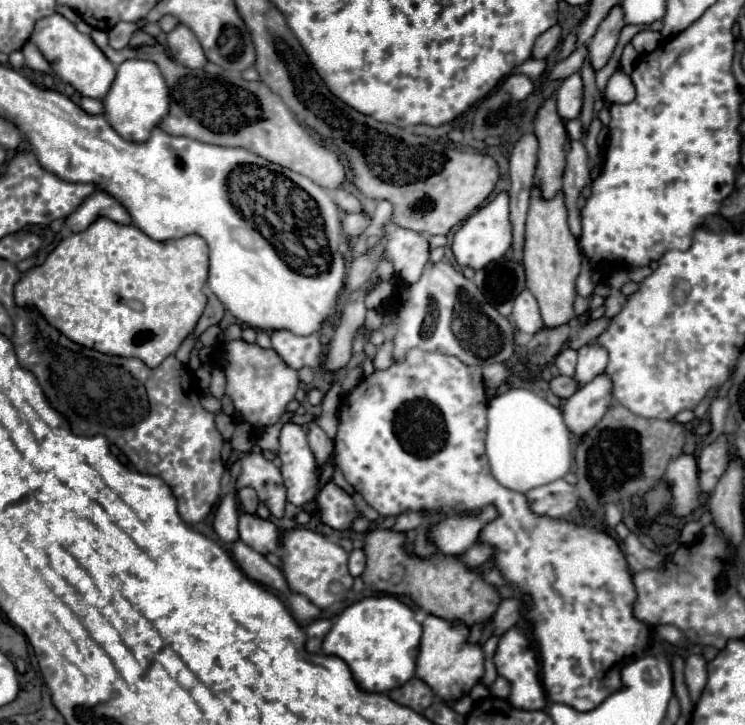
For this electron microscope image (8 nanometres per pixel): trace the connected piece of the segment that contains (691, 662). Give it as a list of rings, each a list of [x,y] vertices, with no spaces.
[[[694,653],[686,659],[686,685],[690,691],[692,703],[698,701],[700,691],[704,689],[704,683],[706,683],[706,659]]]

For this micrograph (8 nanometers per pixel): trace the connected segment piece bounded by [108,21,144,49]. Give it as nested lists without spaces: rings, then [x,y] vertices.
[[[120,21],[120,23],[116,23],[112,29],[110,29],[110,45],[114,47],[114,49],[124,49],[126,47],[126,43],[128,43],[128,39],[130,39],[130,35],[136,31],[136,29],[140,29],[144,25],[144,21],[138,21],[138,23],[126,23],[126,21]]]

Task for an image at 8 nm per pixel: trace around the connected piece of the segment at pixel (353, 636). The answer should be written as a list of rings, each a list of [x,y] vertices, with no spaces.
[[[378,595],[346,607],[324,637],[322,651],[344,659],[364,691],[388,693],[416,675],[420,635],[422,627],[408,605],[394,595]]]

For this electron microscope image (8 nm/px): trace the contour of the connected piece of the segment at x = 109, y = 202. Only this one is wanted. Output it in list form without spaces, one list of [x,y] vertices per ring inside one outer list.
[[[94,191],[68,219],[66,219],[66,227],[68,231],[76,233],[76,231],[84,231],[90,223],[94,223],[98,217],[108,217],[120,225],[128,225],[132,223],[126,207],[112,195],[108,195],[106,191]]]

